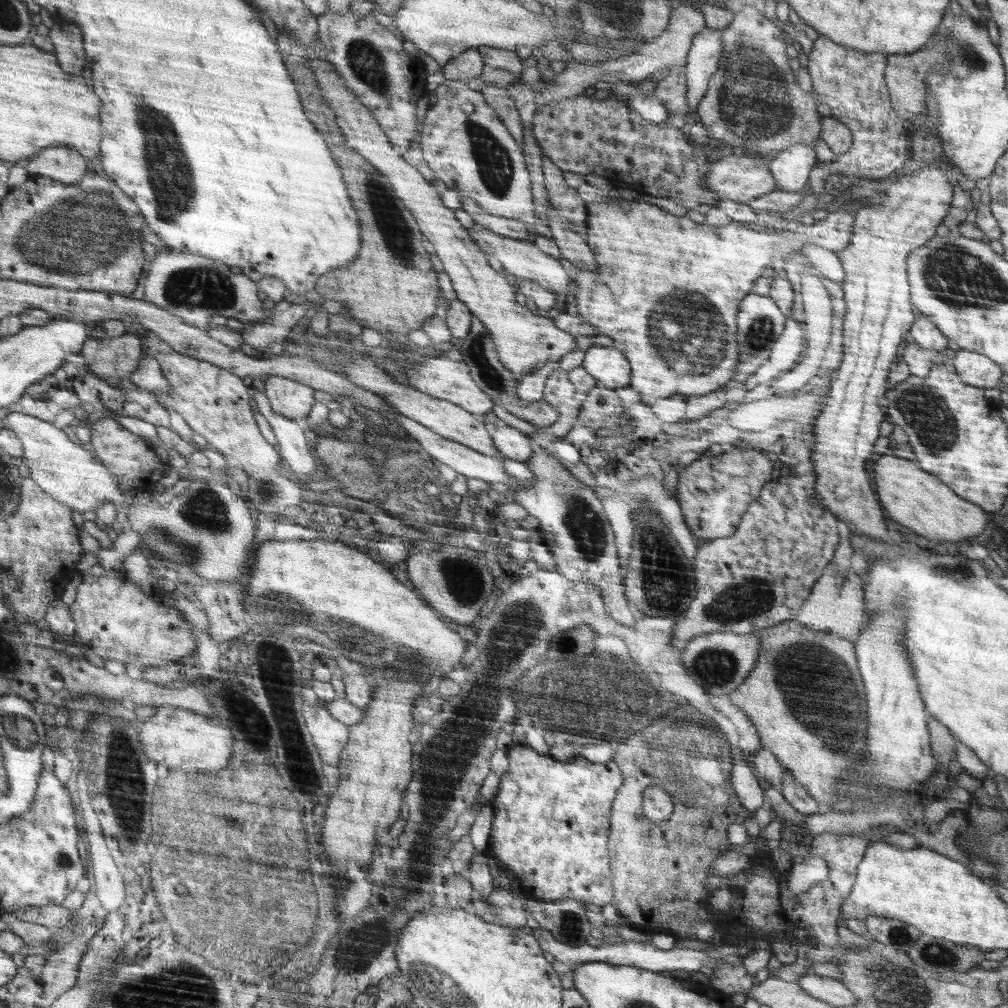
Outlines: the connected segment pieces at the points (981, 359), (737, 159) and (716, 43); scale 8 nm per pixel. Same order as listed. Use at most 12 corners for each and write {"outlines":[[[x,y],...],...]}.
{"outlines":[[[960,349],[952,360],[969,385],[998,387],[1003,370],[980,354]],[[736,152],[714,161],[706,185],[749,203],[776,190],[769,164]],[[721,32],[694,38],[687,63],[689,108],[695,113],[722,54]]]}

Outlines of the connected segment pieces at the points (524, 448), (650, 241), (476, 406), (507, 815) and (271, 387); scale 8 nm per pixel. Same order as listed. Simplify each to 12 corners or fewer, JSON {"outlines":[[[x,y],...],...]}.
{"outlines":[[[507,424],[491,431],[505,458],[525,462],[532,456],[529,435]],[[586,204],[582,321],[647,405],[722,388],[774,248],[849,246],[855,210],[794,232]],[[458,348],[406,368],[409,386],[461,406],[491,411]],[[511,747],[491,854],[527,899],[609,905],[613,760]],[[270,375],[259,386],[276,414],[300,422],[316,402],[314,387]]]}

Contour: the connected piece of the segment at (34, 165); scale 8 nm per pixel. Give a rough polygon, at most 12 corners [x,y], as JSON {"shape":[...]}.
{"shape":[[70,146],[45,148],[28,167],[69,185],[90,172]]}

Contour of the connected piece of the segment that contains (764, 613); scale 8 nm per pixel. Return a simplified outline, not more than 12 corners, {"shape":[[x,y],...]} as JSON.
{"shape":[[814,470],[697,548],[673,642],[797,618],[840,540]]}

